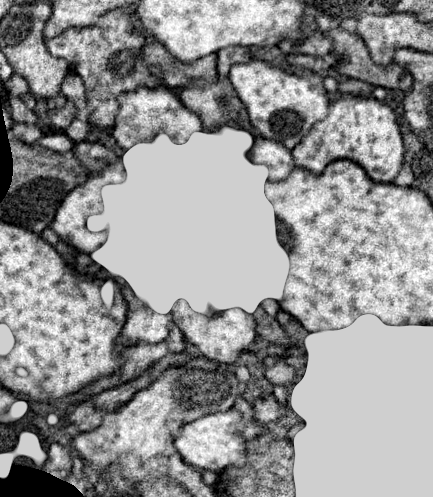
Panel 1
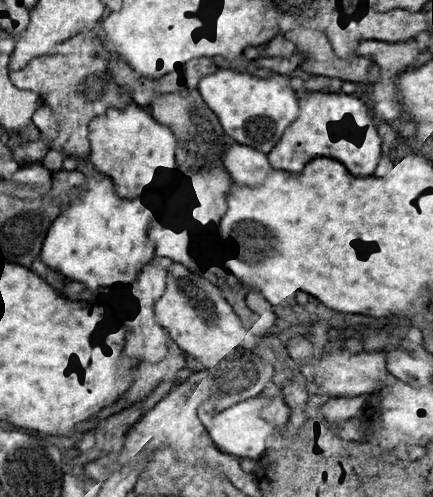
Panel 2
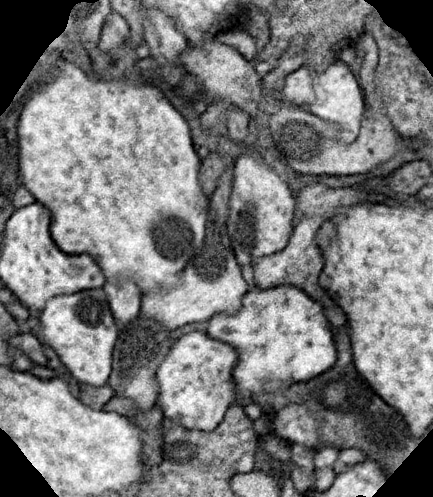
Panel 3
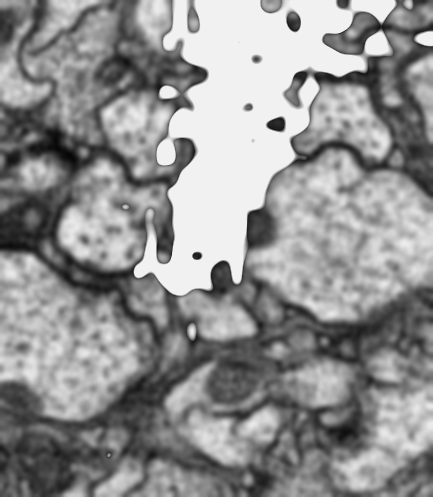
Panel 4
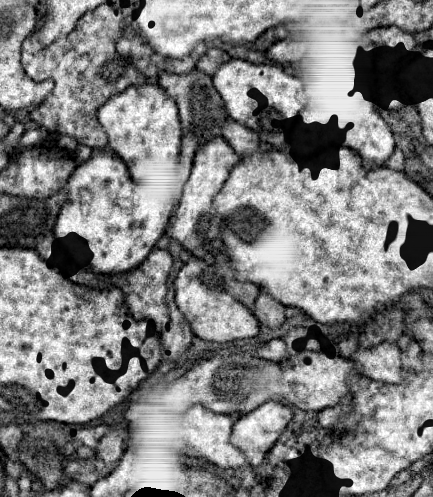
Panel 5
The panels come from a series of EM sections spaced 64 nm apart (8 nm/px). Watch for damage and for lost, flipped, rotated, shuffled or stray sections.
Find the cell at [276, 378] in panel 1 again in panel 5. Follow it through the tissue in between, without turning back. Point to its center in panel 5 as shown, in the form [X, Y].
[274, 350]

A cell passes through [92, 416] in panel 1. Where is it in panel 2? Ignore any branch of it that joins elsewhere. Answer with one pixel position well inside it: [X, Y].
[88, 447]

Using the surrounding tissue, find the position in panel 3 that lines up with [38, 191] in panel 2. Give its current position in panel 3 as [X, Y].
[295, 412]

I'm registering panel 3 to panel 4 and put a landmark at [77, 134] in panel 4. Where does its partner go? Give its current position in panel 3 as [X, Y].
[244, 427]

